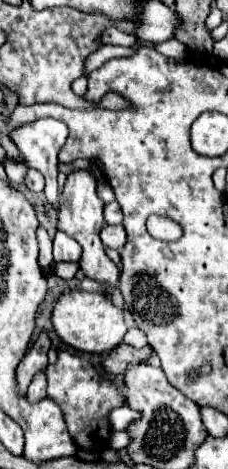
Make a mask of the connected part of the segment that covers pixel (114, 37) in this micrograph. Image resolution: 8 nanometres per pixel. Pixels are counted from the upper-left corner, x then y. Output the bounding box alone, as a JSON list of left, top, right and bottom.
[101,28,137,46]

